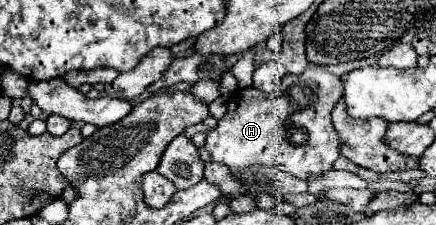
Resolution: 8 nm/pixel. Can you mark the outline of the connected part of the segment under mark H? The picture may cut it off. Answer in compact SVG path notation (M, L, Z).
M308 64L302 74L286 74L280 88L264 94L256 88L236 90L228 100L228 112L214 130L206 134L206 150L214 162L226 164L234 176L242 166L270 164L308 180L312 174L332 170L338 158L338 134L332 126L332 110L342 96L342 80L322 66Z

